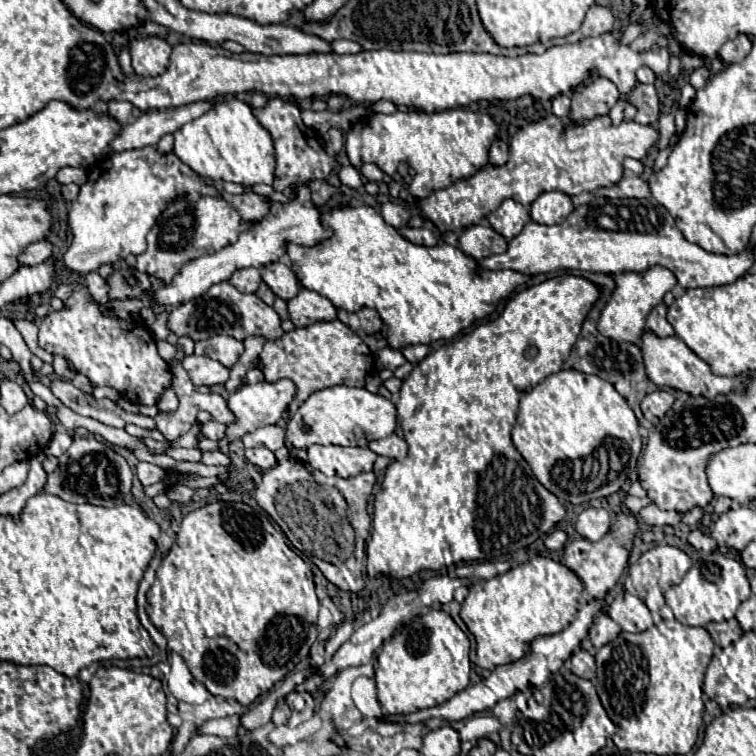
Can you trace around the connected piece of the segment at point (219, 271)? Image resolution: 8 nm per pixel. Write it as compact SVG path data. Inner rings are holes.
M302 201L274 203L270 207L270 213L258 225L254 225L254 229L246 229L246 233L242 233L240 239L234 245L224 247L218 253L204 255L204 257L198 257L194 261L188 261L182 267L182 271L174 277L174 283L170 287L162 285L154 293L154 297L156 297L156 301L160 301L168 307L176 305L176 303L182 303L182 301L190 301L190 299L200 297L202 293L206 293L212 285L226 281L236 269L262 267L262 265L278 261L286 253L286 243L312 247L312 245L324 241L330 235L332 235L332 231L322 221L322 209L316 207L314 203L310 203L310 205L306 205L306 201L304 203Z

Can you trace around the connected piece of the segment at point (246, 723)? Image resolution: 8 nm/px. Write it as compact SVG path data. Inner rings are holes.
M304 671L286 677L286 679L282 681L282 685L280 685L276 691L270 691L268 697L266 697L262 703L258 703L256 707L252 707L250 711L246 711L246 713L240 715L240 725L246 727L246 729L258 729L258 727L270 723L272 709L276 707L276 703L282 701L282 697L284 697L290 689L294 689L302 679L304 679Z

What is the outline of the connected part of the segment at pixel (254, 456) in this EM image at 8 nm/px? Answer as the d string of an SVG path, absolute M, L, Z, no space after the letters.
M266 447L246 449L246 459L248 459L250 463L254 463L256 467L260 467L262 471L266 471L266 469L270 469L270 467L276 465L276 457L274 457L274 453L272 453L270 449L266 449Z

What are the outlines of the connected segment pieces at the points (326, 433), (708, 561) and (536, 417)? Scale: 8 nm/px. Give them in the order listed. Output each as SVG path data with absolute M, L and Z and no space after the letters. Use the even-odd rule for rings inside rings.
M346 385L316 391L304 401L286 425L286 439L296 449L310 445L358 445L368 447L374 439L384 439L396 431L398 415L390 399L370 393L368 389L352 389Z
M714 551L714 553L704 553L684 575L682 583L672 585L664 595L666 595L666 605L674 611L680 623L702 627L710 621L732 619L738 605L750 597L750 583L744 565L740 561Z
M576 369L558 371L520 399L512 441L536 479L562 503L588 503L622 489L642 451L638 419L608 381Z

